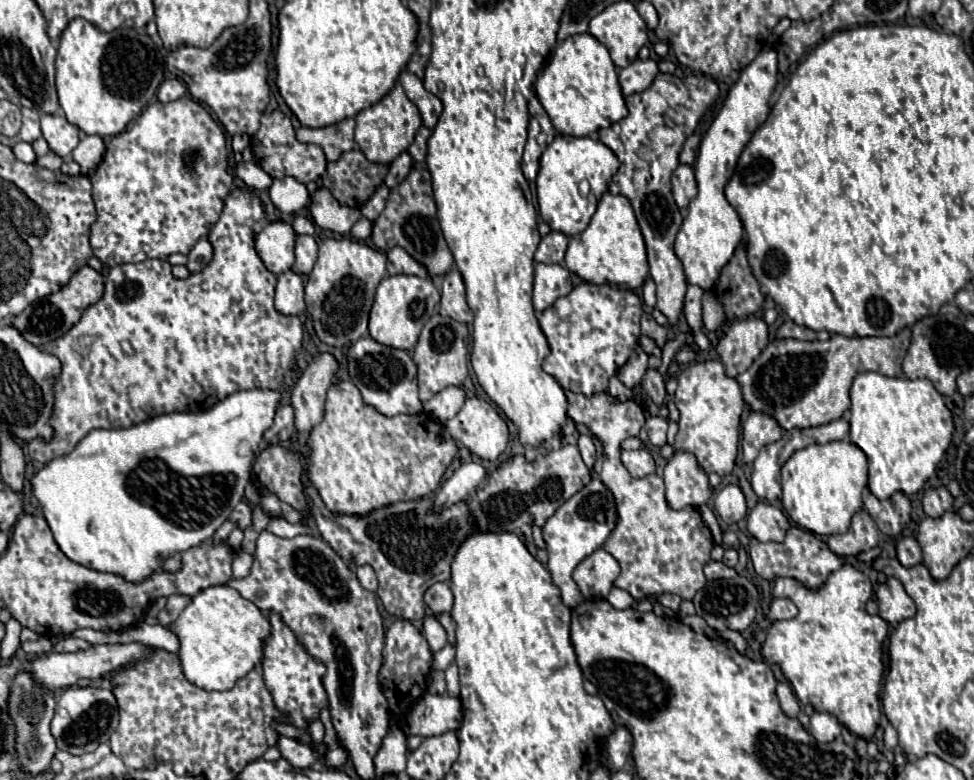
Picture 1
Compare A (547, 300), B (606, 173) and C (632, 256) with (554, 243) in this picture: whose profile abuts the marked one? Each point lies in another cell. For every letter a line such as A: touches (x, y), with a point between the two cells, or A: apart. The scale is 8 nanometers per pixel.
A: touches (549, 263)
B: touches (561, 232)
C: touches (566, 251)

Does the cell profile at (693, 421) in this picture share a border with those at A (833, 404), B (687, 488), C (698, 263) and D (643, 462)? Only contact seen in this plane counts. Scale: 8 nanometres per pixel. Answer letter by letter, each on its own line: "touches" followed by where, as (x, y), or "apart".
A: touches (741, 390)
B: touches (695, 457)
C: apart
D: apart

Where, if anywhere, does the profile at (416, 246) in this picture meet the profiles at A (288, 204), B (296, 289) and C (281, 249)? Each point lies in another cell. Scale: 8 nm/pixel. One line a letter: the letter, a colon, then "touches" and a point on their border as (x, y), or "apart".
A: apart
B: apart
C: apart

